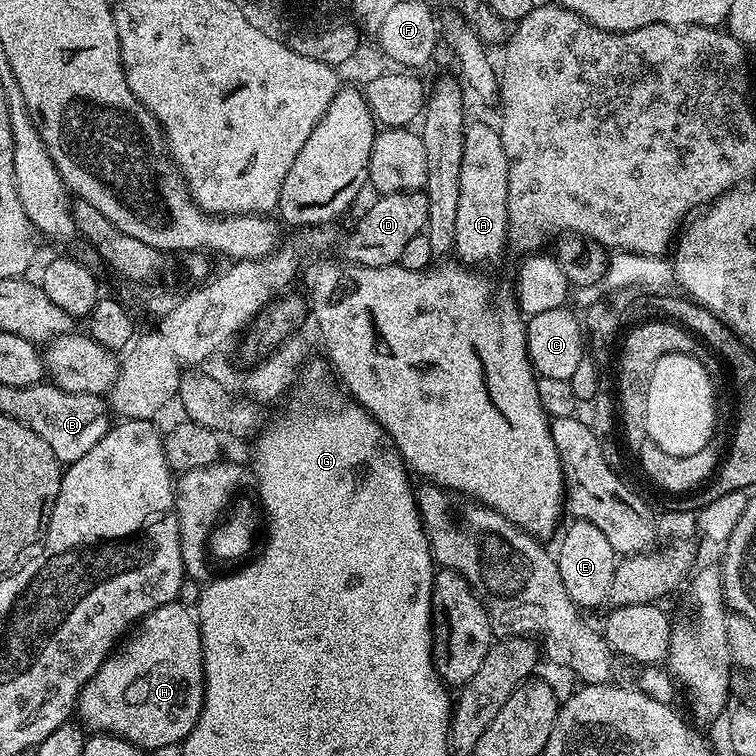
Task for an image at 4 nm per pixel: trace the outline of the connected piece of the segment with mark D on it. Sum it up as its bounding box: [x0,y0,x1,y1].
[343,191,428,268]

